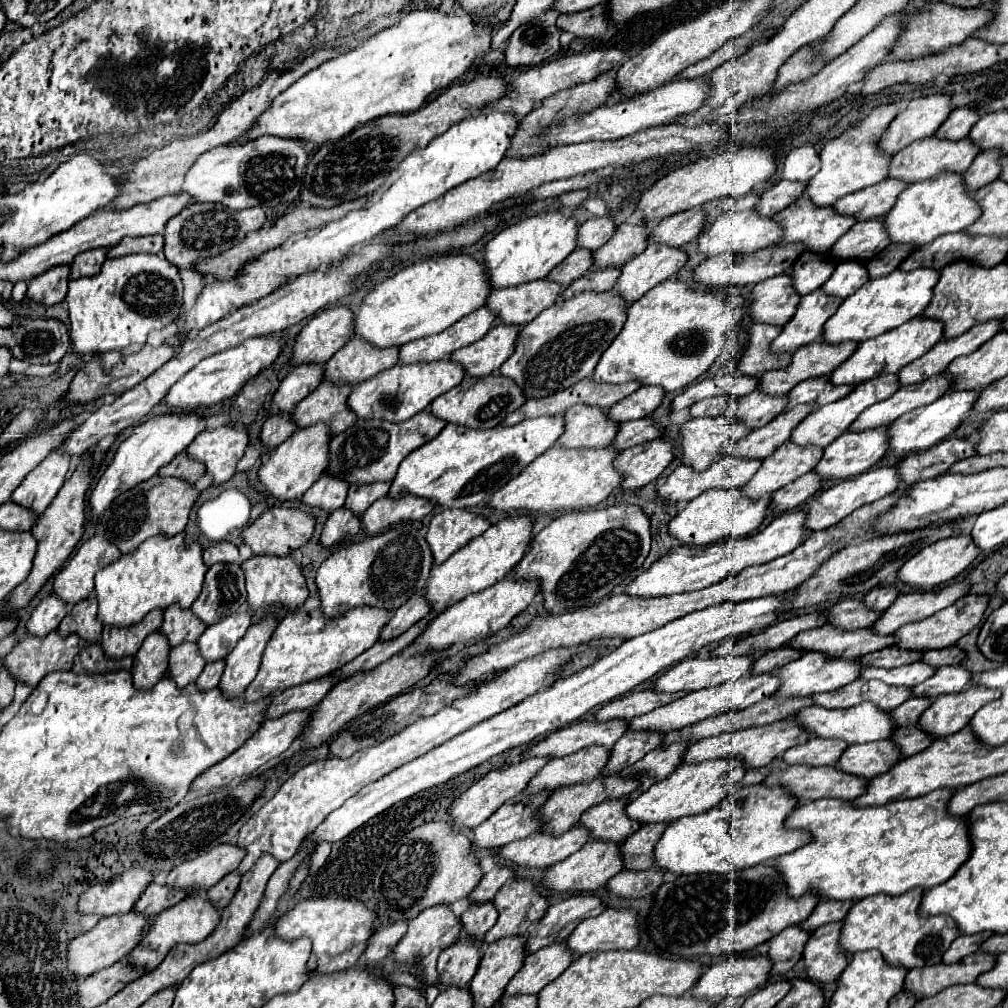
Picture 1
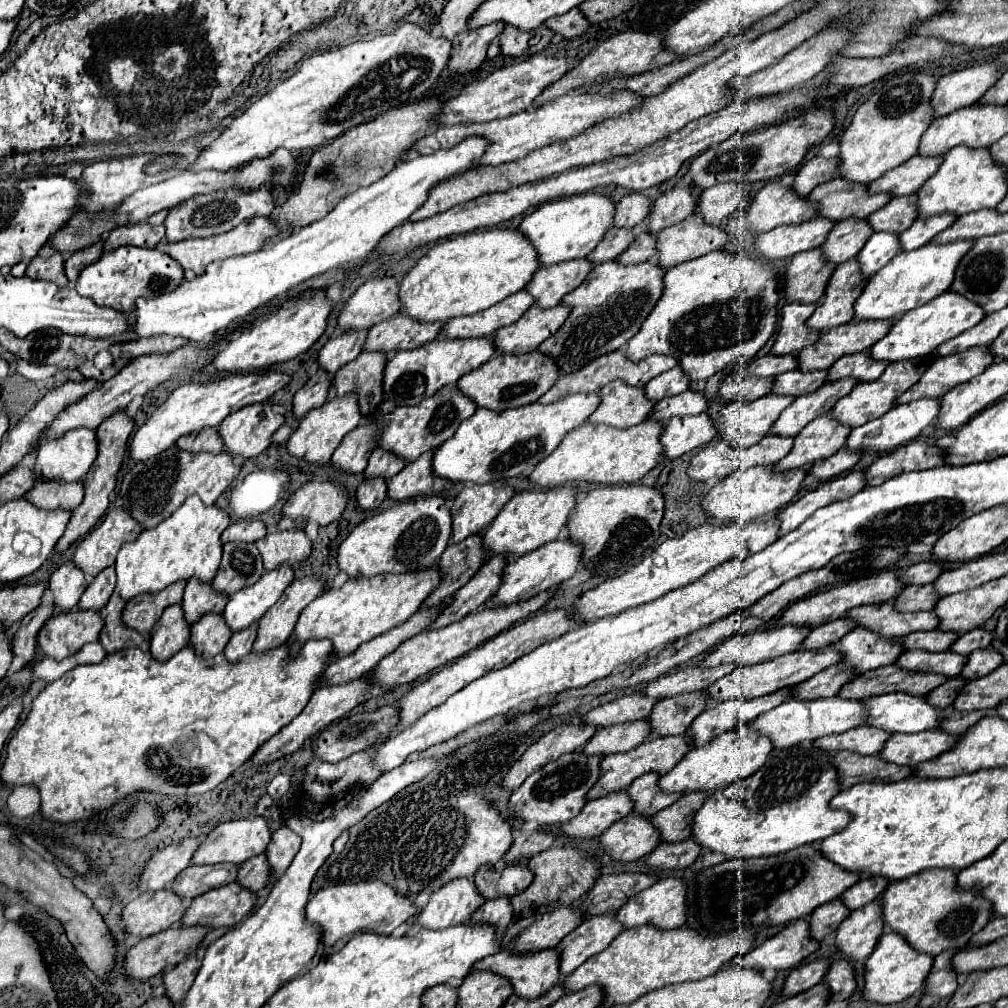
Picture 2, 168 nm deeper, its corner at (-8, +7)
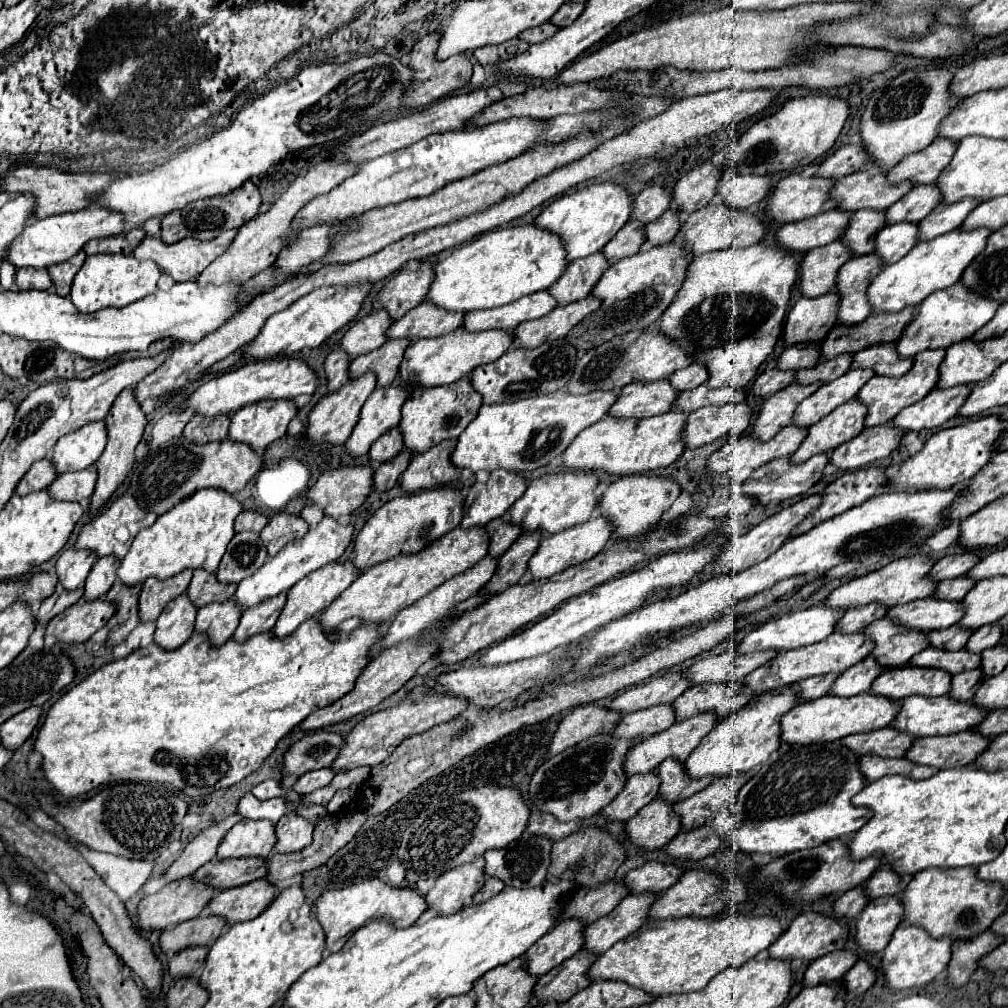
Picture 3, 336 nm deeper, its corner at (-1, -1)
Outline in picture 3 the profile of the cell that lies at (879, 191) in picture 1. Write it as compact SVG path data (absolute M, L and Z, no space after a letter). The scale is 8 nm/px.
M937 138L923 152L915 152L915 156L905 156L891 172L887 172L887 182L901 184L907 180L915 186L933 184L935 176L939 176L939 172L951 162L955 148L955 142Z

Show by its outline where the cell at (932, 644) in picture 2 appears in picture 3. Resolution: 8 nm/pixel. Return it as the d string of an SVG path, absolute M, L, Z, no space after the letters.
M951 626L951 628L945 628L945 630L933 630L927 634L927 640L929 640L929 646L933 648L941 648L941 650L961 650L965 646L965 642L969 640L969 634L971 630L965 630L965 628L959 628L959 626Z

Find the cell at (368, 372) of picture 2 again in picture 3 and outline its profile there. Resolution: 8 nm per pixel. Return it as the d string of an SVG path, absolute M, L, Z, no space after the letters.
M387 340L381 348L351 360L349 378L355 380L363 372L373 372L377 376L377 386L389 386L397 376L399 360L403 358L407 346L407 340Z

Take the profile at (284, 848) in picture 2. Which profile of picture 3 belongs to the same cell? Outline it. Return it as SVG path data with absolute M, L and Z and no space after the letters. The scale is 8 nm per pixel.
M295 812L285 814L275 826L277 844L275 850L279 854L291 854L307 848L313 840L313 824L305 818L297 816Z

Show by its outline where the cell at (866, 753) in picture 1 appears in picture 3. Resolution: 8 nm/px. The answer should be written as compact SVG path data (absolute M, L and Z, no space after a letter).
M975 732L919 738L905 752L905 758L913 764L931 766L937 770L951 770L975 760L975 754L983 752L987 744L989 738L975 736Z

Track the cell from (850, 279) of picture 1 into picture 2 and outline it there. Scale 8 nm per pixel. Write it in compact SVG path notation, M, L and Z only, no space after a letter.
M874 232L872 238L862 248L862 252L856 256L856 260L860 262L862 272L866 276L872 276L882 266L886 266L898 252L900 252L898 234L894 234L894 232Z

